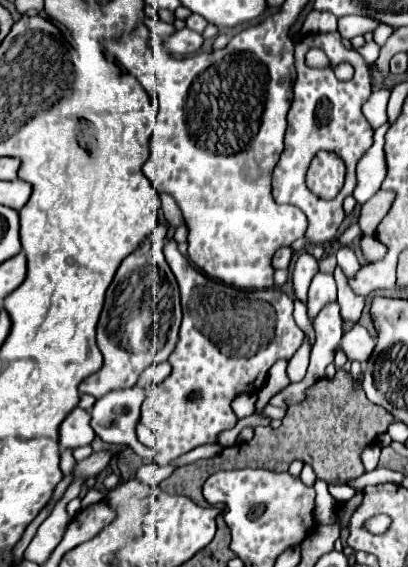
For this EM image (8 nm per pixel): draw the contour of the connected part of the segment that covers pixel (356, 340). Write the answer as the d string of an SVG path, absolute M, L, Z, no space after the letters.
M356 324L340 342L340 346L346 356L350 360L360 360L360 362L368 362L372 352L374 352L374 338L368 334L366 328L362 328L360 324Z

